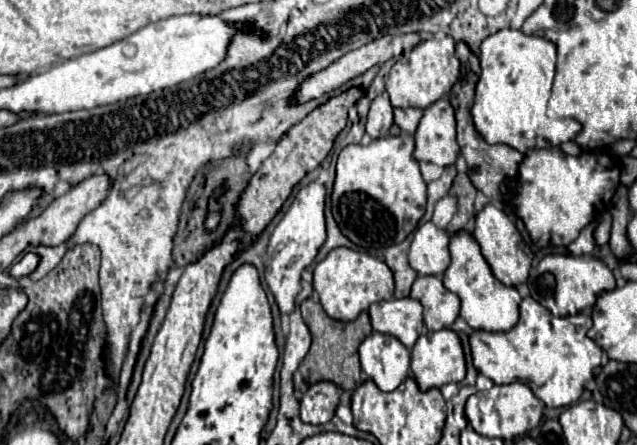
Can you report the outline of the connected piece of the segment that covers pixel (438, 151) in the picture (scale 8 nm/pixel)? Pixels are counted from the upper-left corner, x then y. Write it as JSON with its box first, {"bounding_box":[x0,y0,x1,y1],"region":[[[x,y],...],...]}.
{"bounding_box":[414,96,460,166],"region":[[[446,96],[424,110],[414,138],[414,158],[418,162],[432,162],[436,166],[450,166],[456,162],[460,148],[456,142],[454,108]]]}

